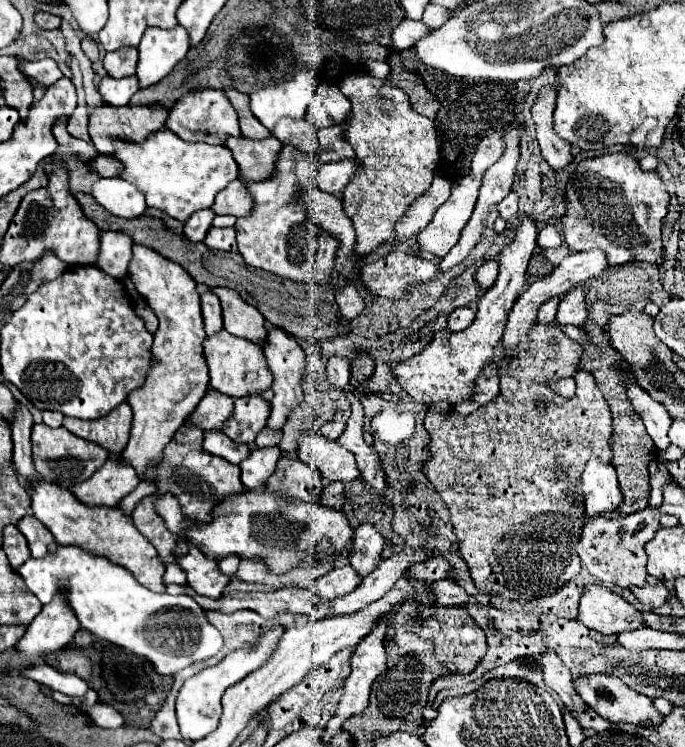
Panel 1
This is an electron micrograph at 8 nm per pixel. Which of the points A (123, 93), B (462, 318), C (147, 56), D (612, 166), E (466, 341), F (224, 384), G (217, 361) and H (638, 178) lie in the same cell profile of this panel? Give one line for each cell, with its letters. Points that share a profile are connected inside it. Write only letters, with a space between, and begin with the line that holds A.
A
B
C
D H
E
F G

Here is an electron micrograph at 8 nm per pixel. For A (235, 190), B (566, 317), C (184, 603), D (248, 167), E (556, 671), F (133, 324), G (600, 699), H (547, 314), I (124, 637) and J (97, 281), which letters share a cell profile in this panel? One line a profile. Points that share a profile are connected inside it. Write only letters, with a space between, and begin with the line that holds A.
A
B
C I
D
E
F J
G
H

